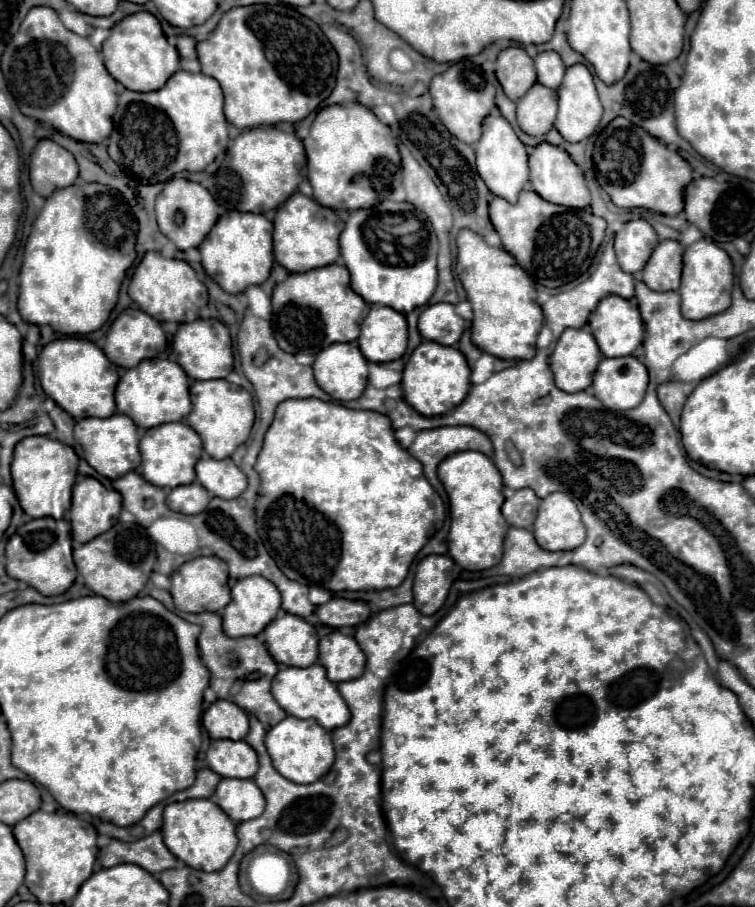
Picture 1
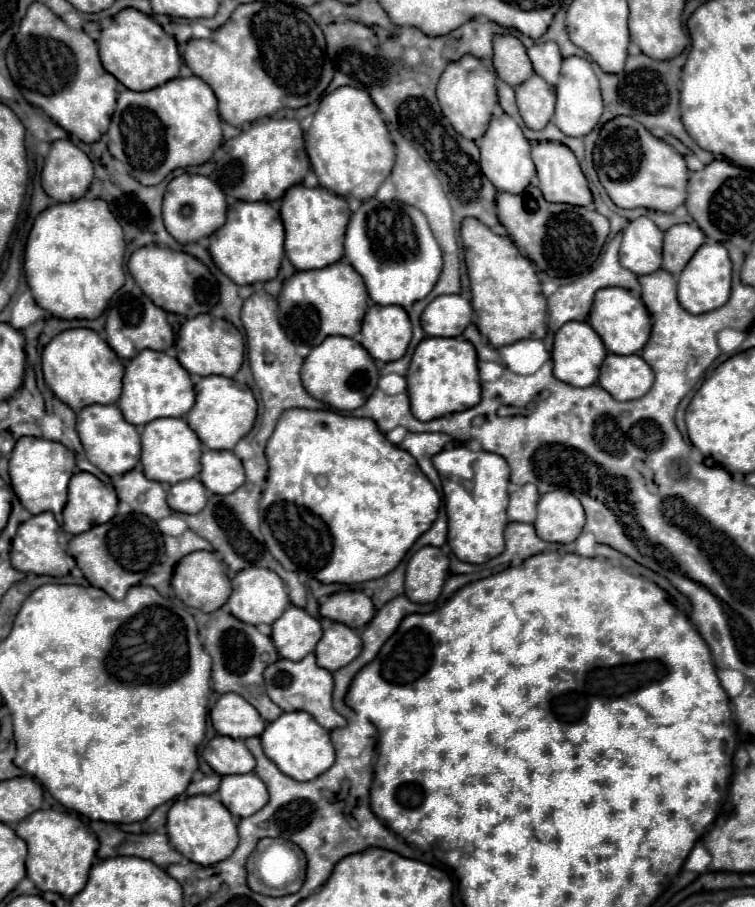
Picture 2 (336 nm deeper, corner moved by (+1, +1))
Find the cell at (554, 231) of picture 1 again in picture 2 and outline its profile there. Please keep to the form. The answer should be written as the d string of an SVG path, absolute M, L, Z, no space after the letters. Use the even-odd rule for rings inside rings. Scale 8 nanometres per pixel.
M526 187L518 195L498 193L498 219L506 227L514 245L550 277L576 277L590 271L610 233L610 223L598 211L574 205L544 201L538 187Z

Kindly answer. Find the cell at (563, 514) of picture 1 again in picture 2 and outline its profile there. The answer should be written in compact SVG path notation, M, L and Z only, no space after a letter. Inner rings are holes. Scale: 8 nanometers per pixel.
M552 491L540 497L536 533L548 543L572 543L584 527L584 509L572 493Z

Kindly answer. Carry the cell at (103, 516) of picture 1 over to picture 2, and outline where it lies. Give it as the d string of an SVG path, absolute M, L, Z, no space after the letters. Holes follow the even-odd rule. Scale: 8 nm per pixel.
M74 473L68 483L68 503L64 507L64 531L80 535L92 525L102 525L116 515L118 497L92 473Z

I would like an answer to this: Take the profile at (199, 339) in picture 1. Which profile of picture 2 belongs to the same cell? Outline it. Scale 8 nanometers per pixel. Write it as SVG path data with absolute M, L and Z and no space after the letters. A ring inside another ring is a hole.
M198 315L194 319L188 319L180 327L176 351L178 351L178 361L192 375L234 377L244 361L244 339L232 323L210 315Z

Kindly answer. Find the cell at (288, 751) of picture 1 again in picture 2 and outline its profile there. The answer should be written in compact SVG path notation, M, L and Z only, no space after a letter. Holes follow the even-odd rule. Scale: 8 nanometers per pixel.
M294 711L282 713L276 721L266 723L264 733L260 735L262 749L270 761L278 765L278 769L296 779L296 781L310 781L316 779L320 773L330 769L334 763L334 747L326 729L322 729L308 713Z

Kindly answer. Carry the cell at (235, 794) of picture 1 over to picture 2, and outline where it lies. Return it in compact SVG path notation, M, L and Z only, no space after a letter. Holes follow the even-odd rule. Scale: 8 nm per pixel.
M254 773L246 775L228 775L222 777L218 789L220 803L234 815L234 817L250 817L252 813L260 811L268 801L266 785Z

